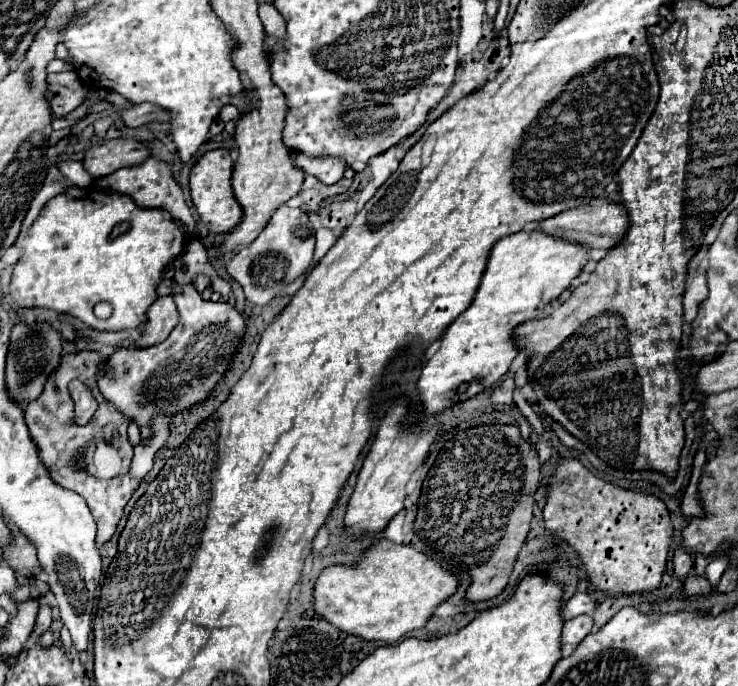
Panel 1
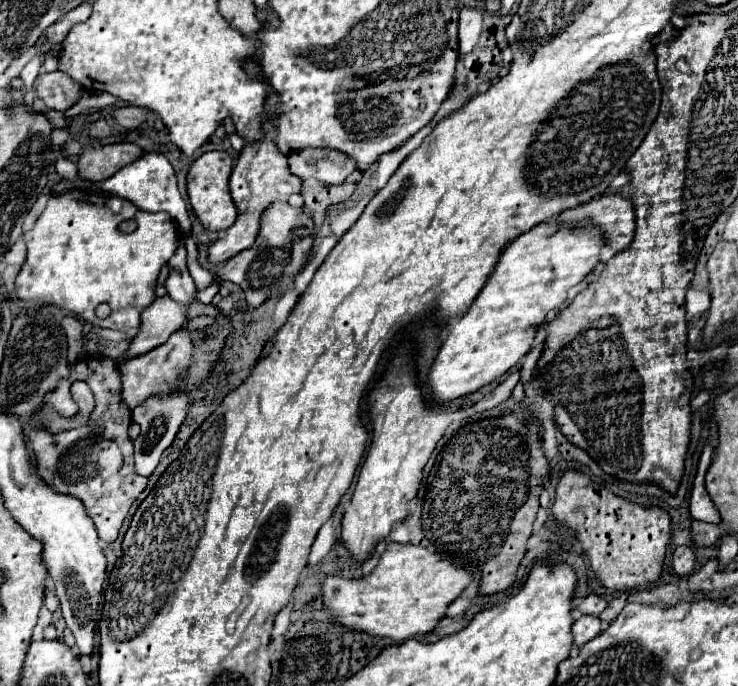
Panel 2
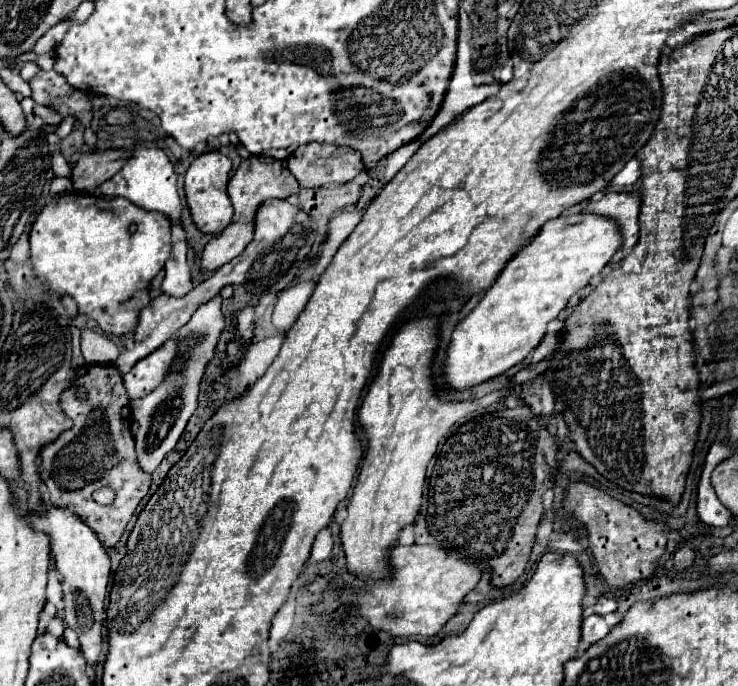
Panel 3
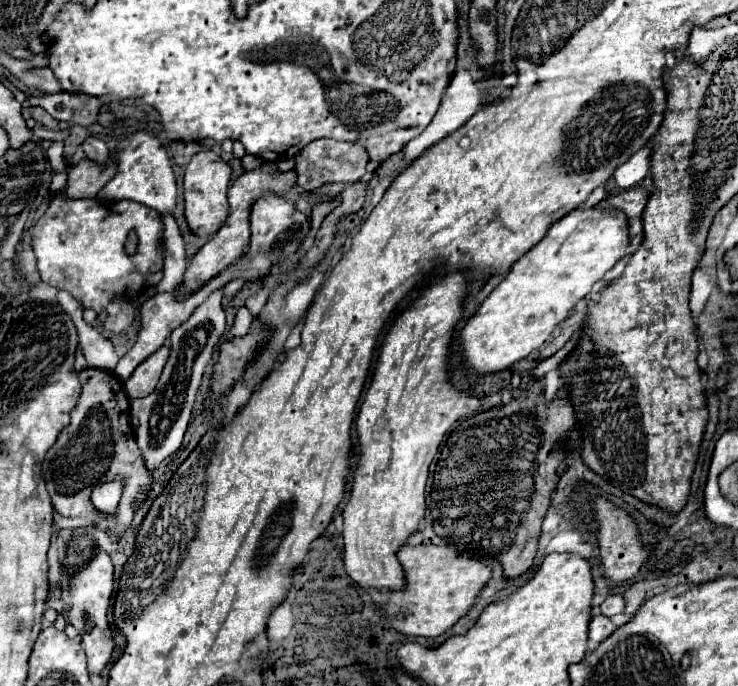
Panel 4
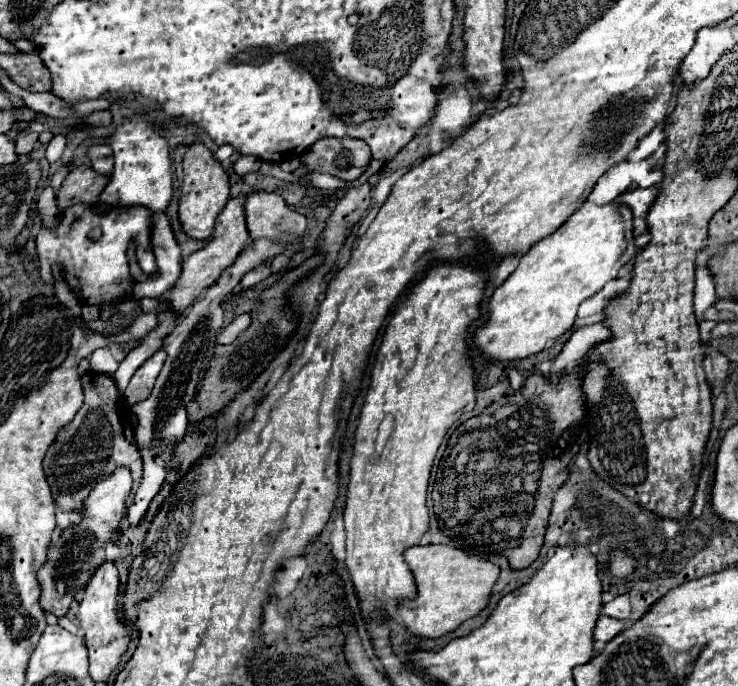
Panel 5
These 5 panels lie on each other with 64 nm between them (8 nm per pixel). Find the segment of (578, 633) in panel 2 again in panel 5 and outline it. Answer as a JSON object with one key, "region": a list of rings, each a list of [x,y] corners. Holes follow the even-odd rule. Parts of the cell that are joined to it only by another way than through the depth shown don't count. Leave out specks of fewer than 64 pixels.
{"region":[[[600,616],[596,626],[594,626],[594,651],[595,654],[600,653],[604,649],[604,644],[608,640],[612,640],[618,632],[624,630],[624,624],[620,620],[608,618],[608,616]]]}

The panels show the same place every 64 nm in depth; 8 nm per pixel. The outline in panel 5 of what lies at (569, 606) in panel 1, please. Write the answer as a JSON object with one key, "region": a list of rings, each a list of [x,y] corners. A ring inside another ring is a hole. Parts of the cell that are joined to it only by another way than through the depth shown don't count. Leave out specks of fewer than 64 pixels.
{"region":[[[620,594],[614,600],[610,600],[608,604],[602,606],[602,614],[610,616],[610,618],[628,618],[630,616],[630,600],[628,594]]]}

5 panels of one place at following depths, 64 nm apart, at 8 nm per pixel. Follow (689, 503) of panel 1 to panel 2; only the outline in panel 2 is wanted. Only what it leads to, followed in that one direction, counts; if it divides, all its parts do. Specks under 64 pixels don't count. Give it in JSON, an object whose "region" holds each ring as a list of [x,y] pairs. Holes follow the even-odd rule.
{"region":[[[700,478],[694,480],[692,492],[690,492],[690,516],[696,520],[704,520],[704,522],[720,522],[720,514],[714,508],[708,492],[704,490],[702,480]]]}

